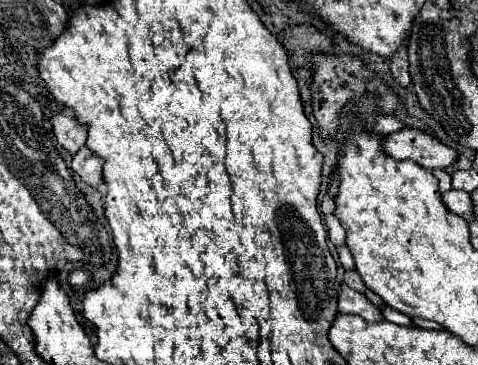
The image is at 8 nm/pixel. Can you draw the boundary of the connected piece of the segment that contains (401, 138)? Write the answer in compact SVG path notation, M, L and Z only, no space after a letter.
M402 128L382 138L382 150L394 160L412 160L426 170L448 168L458 160L458 152L422 130Z

